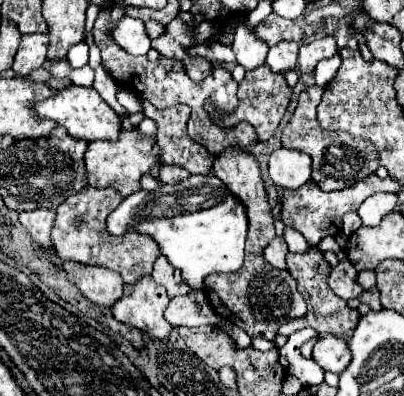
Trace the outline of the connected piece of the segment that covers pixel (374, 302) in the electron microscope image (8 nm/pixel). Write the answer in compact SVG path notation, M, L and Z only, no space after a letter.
M376 286L370 288L370 290L366 290L366 292L362 292L358 300L362 304L370 306L370 310L382 310L382 306L380 306L380 294L378 294L378 288Z

